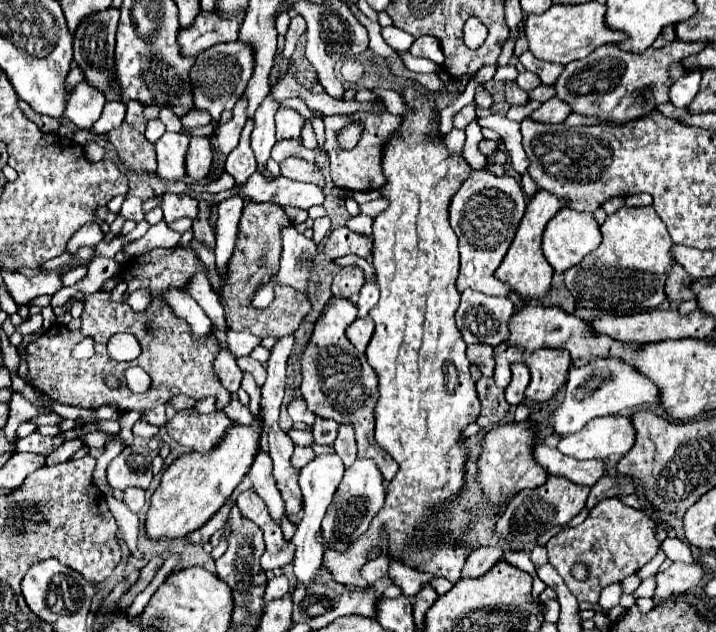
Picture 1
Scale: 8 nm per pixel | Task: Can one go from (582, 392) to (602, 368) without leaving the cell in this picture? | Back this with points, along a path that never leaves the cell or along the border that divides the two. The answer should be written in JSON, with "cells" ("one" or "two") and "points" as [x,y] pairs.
{"cells":"one","points":[[595,382]]}

